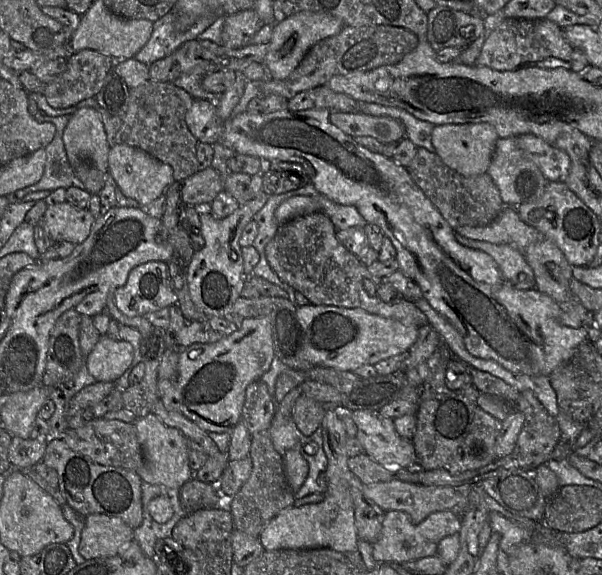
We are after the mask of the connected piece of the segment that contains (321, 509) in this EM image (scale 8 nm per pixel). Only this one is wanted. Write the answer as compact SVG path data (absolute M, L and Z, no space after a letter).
M343 409L326 410L320 428L323 449L327 457L326 490L324 499L300 507L291 506L278 513L263 529L259 540L265 551L326 548L337 552L357 550L359 541L355 528L354 505L349 480L353 476L348 467L346 442L349 438L340 414Z

